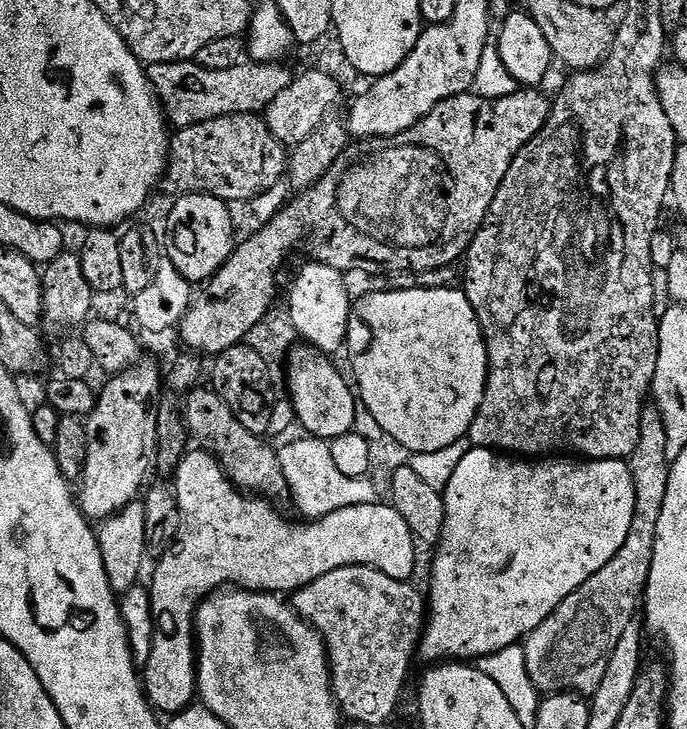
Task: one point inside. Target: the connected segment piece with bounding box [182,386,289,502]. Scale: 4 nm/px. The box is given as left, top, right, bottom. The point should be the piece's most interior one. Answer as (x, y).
(254, 467)

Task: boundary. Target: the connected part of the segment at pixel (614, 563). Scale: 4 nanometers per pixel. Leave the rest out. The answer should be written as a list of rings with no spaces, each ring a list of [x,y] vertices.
[[[640,514],[634,516],[634,530],[630,530],[626,542],[622,546],[622,550],[618,550],[618,554],[614,554],[614,558],[610,562],[606,562],[606,566],[602,566],[602,570],[598,570],[598,574],[594,574],[590,579],[585,582],[582,586],[578,586],[578,590],[574,590],[568,595],[561,604],[554,609],[550,615],[548,615],[542,622],[542,626],[538,626],[531,634],[526,637],[523,641],[522,647],[524,650],[524,657],[526,658],[526,670],[530,674],[530,682],[535,686],[537,692],[541,694],[555,694],[558,692],[575,692],[577,694],[591,694],[595,691],[596,687],[602,680],[602,676],[606,673],[607,663],[610,662],[614,648],[618,645],[618,640],[622,635],[622,630],[626,627],[626,622],[630,622],[632,616],[637,615],[638,612],[638,601],[644,595],[644,585],[648,583],[648,570],[650,568],[650,562],[652,561],[652,552],[630,552],[634,548],[634,542],[638,546],[638,532],[642,528],[642,518],[646,518],[646,526],[644,528],[655,528],[654,522],[650,522],[650,518],[654,518],[652,514]]]

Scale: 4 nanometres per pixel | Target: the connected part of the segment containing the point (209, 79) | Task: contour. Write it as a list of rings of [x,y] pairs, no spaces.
[[[200,62],[157,64],[147,73],[147,78],[166,113],[167,123],[179,130],[219,116],[261,113],[286,84],[280,81],[280,72],[276,69],[279,67],[275,63],[247,63],[237,63],[230,69],[205,68]]]

